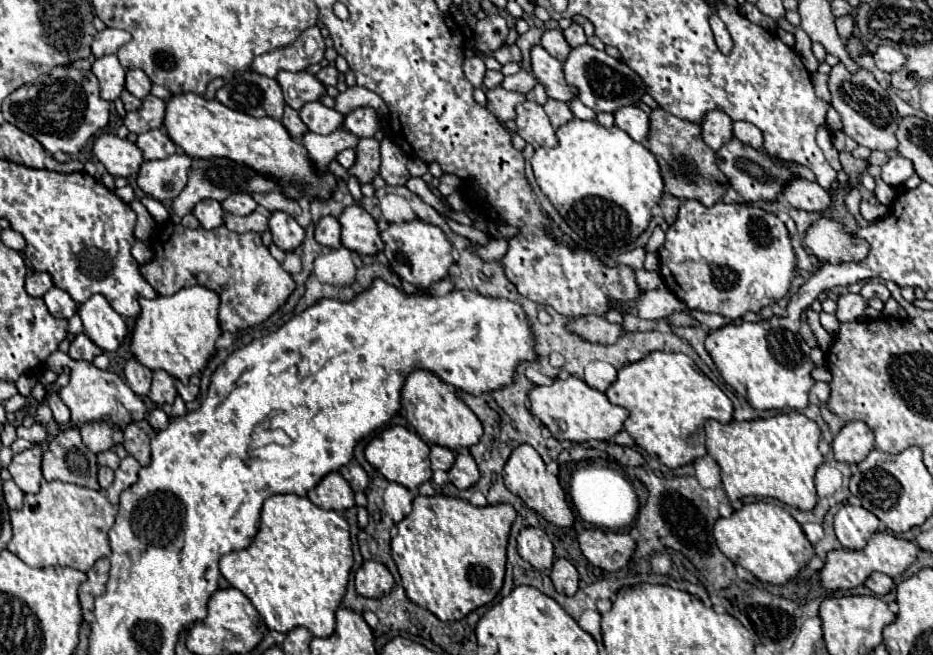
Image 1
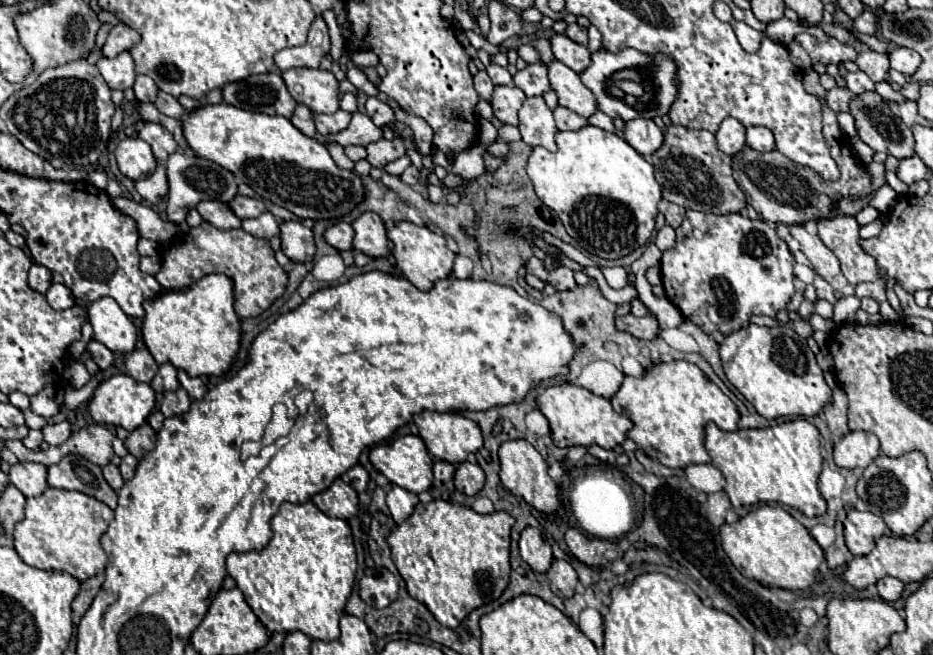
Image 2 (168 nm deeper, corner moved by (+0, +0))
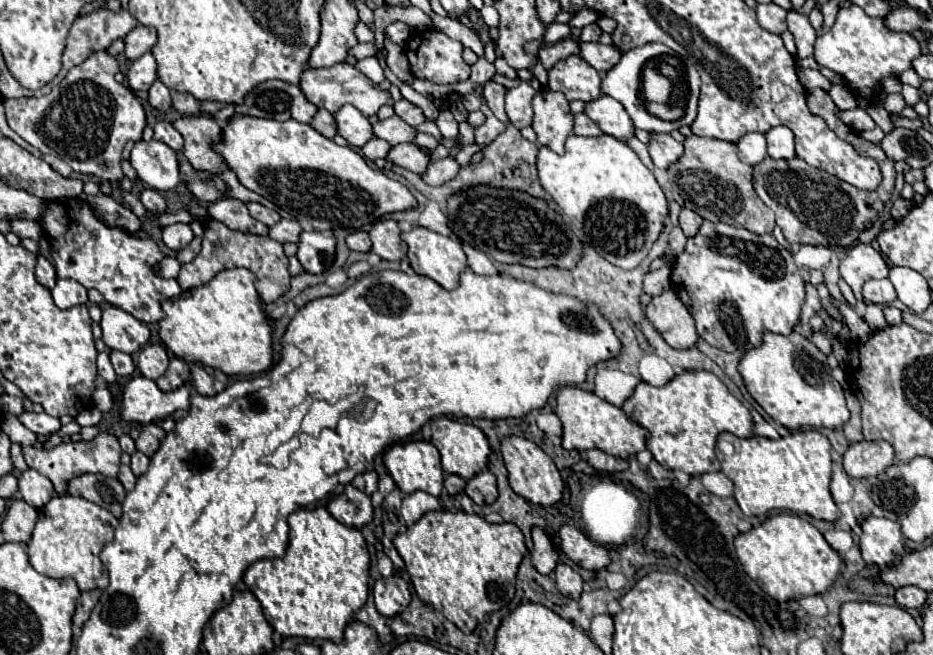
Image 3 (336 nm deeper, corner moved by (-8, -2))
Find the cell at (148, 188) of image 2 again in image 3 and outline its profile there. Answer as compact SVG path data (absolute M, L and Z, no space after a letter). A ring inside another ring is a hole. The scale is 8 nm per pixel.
M146 189L146 191L140 195L140 201L142 201L142 205L144 205L146 209L150 209L150 211L156 211L156 213L164 213L164 211L166 211L166 201L164 201L164 197L162 197L158 191L154 191L154 189Z

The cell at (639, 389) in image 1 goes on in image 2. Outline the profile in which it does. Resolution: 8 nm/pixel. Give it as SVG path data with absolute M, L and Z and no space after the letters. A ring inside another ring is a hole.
M688 361L654 365L646 369L640 379L624 377L622 387L612 397L612 407L634 423L628 437L650 459L672 469L684 469L692 463L710 463L710 455L704 449L704 427L714 421L724 431L736 431L740 419L734 401Z

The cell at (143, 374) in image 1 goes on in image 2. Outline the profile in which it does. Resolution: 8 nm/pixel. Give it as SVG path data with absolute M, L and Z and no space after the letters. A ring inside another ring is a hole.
M146 347L142 349L134 349L128 359L126 359L126 369L128 375L134 377L136 381L142 383L150 383L152 377L158 373L158 363L154 361L154 357L150 355L150 351Z

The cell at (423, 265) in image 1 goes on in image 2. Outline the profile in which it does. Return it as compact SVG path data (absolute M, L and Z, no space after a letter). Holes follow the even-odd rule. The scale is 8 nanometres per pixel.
M398 221L392 229L388 229L388 239L394 243L394 259L398 269L402 269L404 277L420 291L432 289L438 279L444 279L452 273L456 253L448 249L446 237L432 231L430 227L418 227L410 221Z

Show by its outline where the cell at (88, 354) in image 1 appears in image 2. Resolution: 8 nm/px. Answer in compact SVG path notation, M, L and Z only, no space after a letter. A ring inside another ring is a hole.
M92 339L92 341L88 343L88 351L90 351L92 359L98 363L100 369L108 369L108 367L114 363L114 355L112 355L112 351L110 351L108 347L100 345L96 339Z

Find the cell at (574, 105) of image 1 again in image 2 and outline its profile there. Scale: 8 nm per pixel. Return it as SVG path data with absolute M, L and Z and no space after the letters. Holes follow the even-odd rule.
M598 111L596 115L592 115L592 117L588 119L588 123L590 123L590 125L596 125L596 127L600 127L600 129L604 129L604 131L610 131L610 133L616 133L616 135L620 135L620 133L618 133L618 129L614 127L612 119L610 119L608 115L604 115L602 111Z

